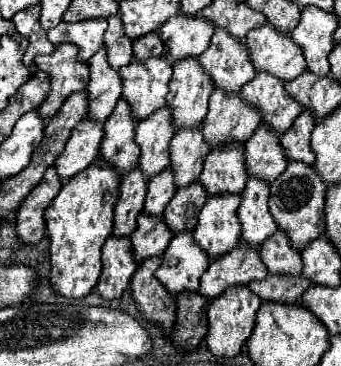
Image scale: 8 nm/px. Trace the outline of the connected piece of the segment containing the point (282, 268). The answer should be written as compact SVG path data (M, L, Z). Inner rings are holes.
M279 231L261 245L259 257L271 275L301 275L301 255L287 245L287 237L283 237Z

